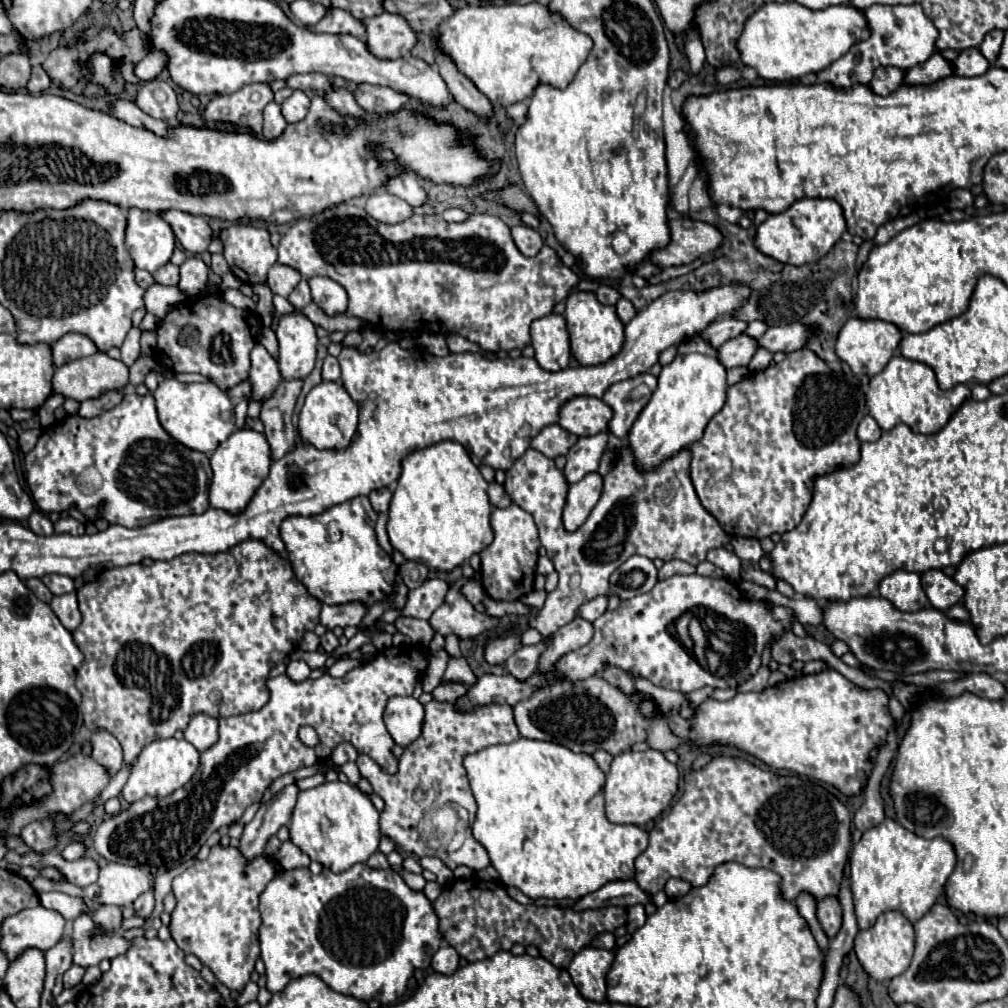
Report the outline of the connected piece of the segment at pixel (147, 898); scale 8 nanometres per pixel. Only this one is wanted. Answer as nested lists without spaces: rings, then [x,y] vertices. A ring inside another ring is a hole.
[[[153,890],[141,894],[137,900],[135,900],[135,916],[141,916],[141,918],[149,918],[151,912],[153,912],[153,906],[155,906],[155,900],[153,900]]]

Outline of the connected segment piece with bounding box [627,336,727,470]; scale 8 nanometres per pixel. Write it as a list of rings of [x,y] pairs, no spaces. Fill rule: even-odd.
[[[703,336],[679,342],[675,360],[661,368],[659,386],[627,436],[627,444],[631,446],[637,464],[643,470],[653,470],[681,448],[701,440],[707,422],[725,404],[725,390],[725,366],[717,360],[717,348],[711,346]]]

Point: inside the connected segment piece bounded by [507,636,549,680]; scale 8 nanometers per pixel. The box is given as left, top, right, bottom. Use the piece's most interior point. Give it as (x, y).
(523, 663)

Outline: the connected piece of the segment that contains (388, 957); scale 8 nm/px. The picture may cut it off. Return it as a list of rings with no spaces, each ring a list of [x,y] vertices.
[[[355,864],[341,874],[323,870],[317,876],[311,874],[309,868],[297,868],[289,872],[283,870],[275,880],[269,882],[265,892],[261,894],[259,910],[263,920],[259,936],[261,960],[265,962],[267,990],[271,994],[281,992],[291,980],[299,976],[315,974],[339,994],[347,994],[363,1002],[379,1000],[381,1004],[389,1006],[405,994],[409,976],[417,968],[427,968],[431,964],[431,958],[443,940],[439,934],[439,920],[423,892],[413,892],[397,872],[389,868],[375,870],[367,864]]]

